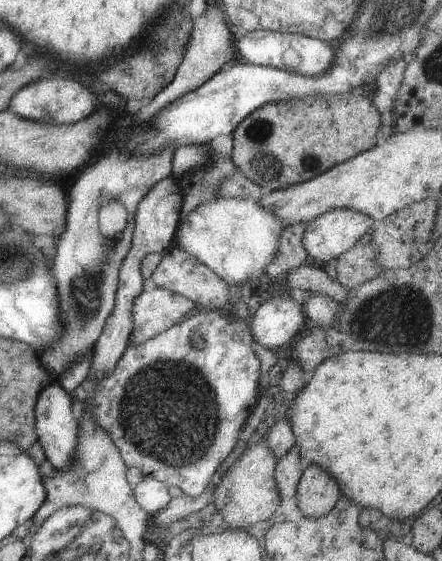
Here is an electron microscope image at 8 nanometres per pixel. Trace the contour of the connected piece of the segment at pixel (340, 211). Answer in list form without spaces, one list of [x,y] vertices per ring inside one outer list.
[[[333,208],[306,223],[301,245],[308,253],[309,260],[327,261],[352,248],[356,241],[370,228],[371,224],[373,224],[373,220],[361,212],[347,208]]]

